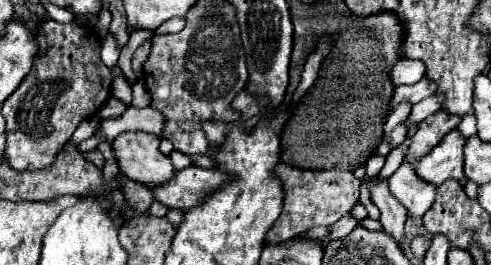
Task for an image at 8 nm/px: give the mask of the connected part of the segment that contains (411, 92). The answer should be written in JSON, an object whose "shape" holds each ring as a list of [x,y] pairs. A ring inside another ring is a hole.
{"shape":[[[422,78],[420,82],[416,82],[412,86],[396,86],[394,88],[394,98],[390,100],[390,110],[394,110],[402,102],[416,104],[416,102],[432,96],[434,92],[436,92],[436,84],[430,82],[428,78]]]}

